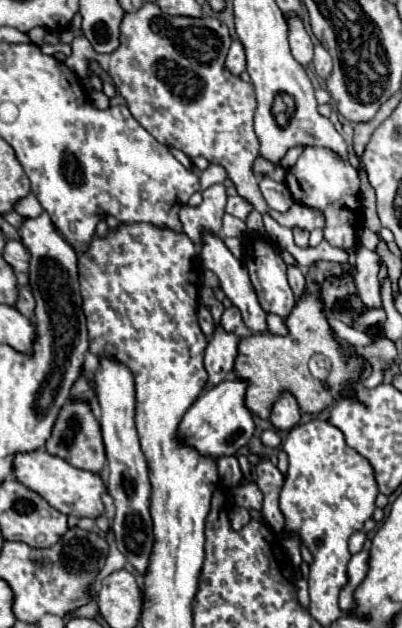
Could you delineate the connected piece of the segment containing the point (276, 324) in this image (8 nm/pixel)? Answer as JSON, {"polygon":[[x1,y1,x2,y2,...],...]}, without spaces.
{"polygon":[[267,313,267,331,269,333,277,333,277,335,285,335,287,327,285,327,285,323,283,323,281,317,277,317,273,313]]}

